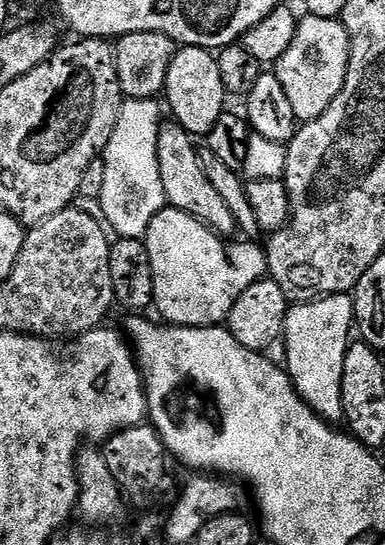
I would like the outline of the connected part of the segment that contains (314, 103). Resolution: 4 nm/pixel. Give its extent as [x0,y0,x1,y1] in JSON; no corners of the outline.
[275,16,349,123]

